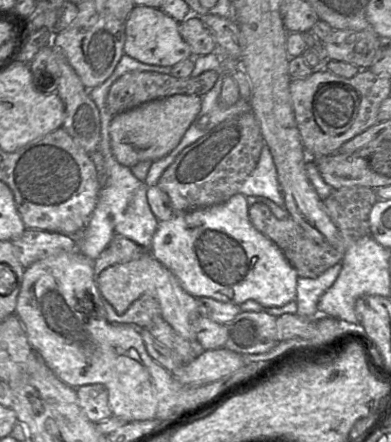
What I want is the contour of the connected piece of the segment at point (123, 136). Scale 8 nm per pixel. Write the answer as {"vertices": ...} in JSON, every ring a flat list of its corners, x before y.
{"vertices":[[177,94,141,104,113,116,109,126,114,158,131,167,140,161,155,161,169,154,180,142,201,108,201,97]]}

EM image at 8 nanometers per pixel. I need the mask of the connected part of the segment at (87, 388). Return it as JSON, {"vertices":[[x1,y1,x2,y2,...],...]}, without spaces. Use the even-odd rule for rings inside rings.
{"vertices":[[88,384,76,388,79,406,92,423,98,423,112,416,108,404,107,389,102,384]]}

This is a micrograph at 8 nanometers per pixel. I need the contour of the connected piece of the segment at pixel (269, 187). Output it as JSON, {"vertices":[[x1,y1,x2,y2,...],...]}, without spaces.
{"vertices":[[264,144,256,167,245,179,238,193,248,196,261,196,270,199,280,207,285,207,276,167,272,155]]}

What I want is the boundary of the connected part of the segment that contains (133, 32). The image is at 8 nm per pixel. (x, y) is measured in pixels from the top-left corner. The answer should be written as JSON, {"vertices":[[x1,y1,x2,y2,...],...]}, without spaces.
{"vertices":[[135,5,124,24,125,55,145,64,172,67,192,57,188,44,179,32,179,23,160,8]]}

